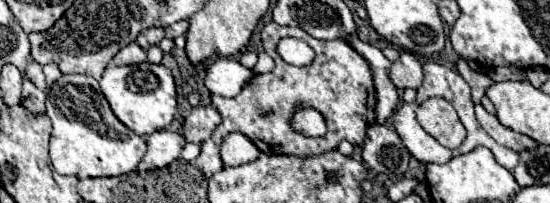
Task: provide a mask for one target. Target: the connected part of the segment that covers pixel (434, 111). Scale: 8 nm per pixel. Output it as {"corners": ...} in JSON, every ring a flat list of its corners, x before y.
{"corners":[[442,98,424,100,416,116,422,128,446,148,458,148,466,138,466,128,458,120,458,114]]}

